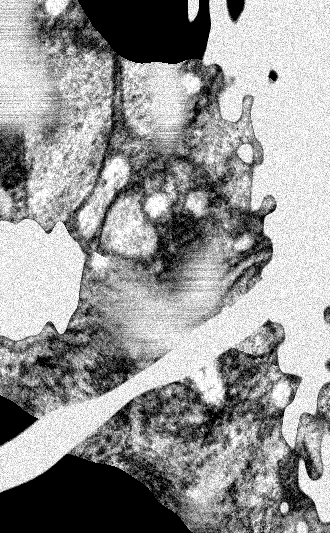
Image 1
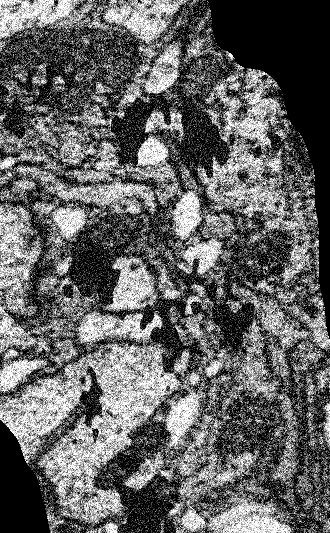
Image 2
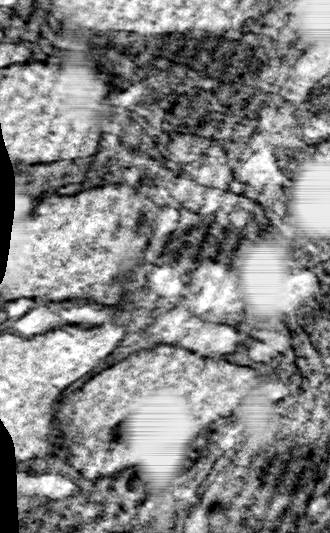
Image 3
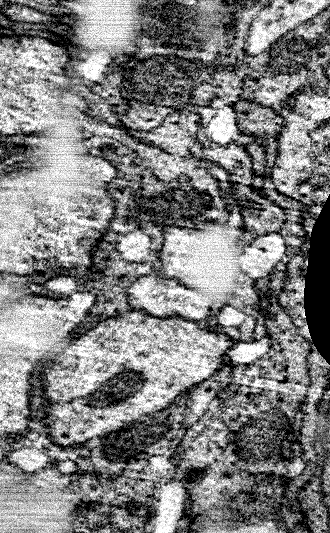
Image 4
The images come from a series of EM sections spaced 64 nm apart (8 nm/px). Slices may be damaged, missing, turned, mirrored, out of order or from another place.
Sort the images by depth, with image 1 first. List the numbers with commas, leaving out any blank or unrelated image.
1, 2, 3, 4

